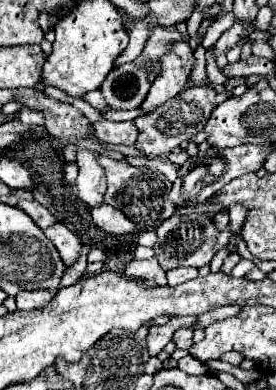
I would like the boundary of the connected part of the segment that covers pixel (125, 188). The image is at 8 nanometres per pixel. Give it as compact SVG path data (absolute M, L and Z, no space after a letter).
M97 155L97 161L105 169L107 177L105 203L125 213L125 217L129 217L137 225L137 231L155 231L161 221L169 219L175 213L175 205L169 203L167 197L171 183L159 171L149 167L133 167L127 163L127 159L113 159L109 155Z

